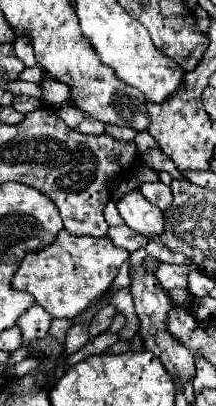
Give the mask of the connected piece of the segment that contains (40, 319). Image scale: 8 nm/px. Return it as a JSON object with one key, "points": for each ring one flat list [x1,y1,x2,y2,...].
{"points":[[32,304,16,322,24,342,32,342,32,338,44,338,48,334,50,324,52,324,52,316,38,304]]}

